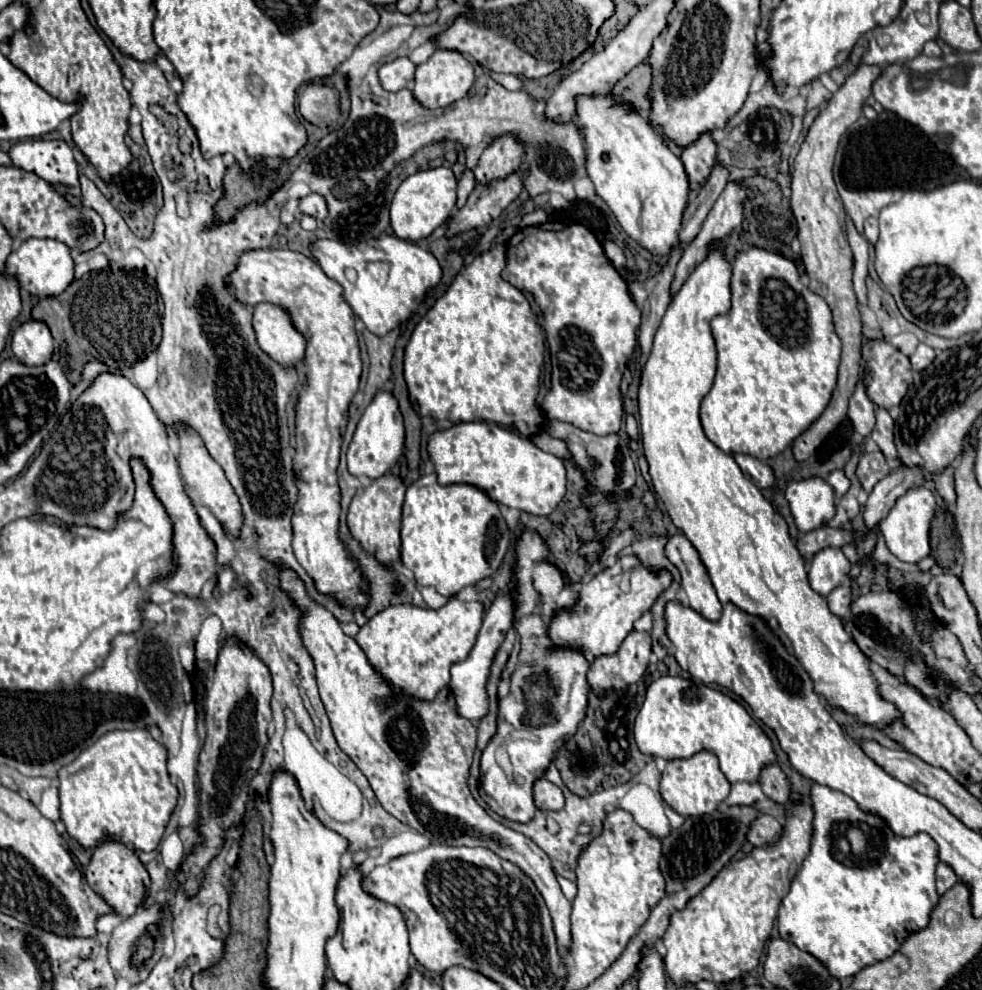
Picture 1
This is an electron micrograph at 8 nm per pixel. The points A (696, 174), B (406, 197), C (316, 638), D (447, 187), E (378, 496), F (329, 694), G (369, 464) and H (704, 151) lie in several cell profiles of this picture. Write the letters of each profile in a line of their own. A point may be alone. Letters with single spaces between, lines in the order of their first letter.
A H
B D
C F
E
G

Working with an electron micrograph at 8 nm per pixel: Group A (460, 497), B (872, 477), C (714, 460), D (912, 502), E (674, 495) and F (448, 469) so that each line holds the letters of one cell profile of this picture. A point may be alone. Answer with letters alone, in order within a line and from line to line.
A
B
C E
D
F

